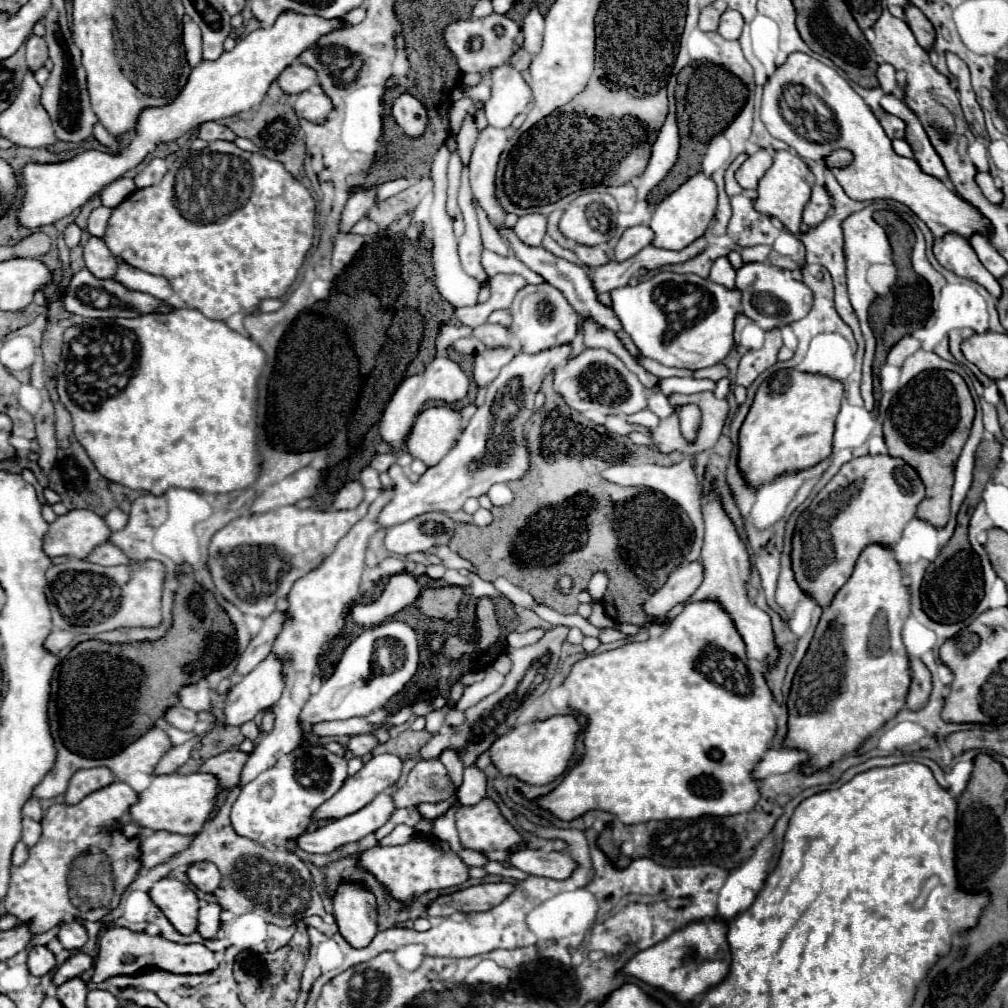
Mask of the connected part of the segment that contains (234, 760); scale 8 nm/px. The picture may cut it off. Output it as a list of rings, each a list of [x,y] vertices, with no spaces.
[[[227,751],[221,755],[215,755],[207,759],[201,767],[199,773],[209,773],[217,777],[217,785],[221,789],[233,789],[235,783],[239,781],[239,771],[243,769],[243,763],[247,761],[247,753],[243,751]]]

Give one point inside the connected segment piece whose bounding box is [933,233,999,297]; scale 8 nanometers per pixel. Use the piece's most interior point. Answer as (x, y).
(952, 251)

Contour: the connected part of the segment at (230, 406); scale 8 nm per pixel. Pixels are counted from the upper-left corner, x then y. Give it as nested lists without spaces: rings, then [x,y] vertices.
[[[173,307],[169,313],[147,313],[133,319],[99,319],[83,321],[65,331],[65,343],[61,361],[57,367],[57,393],[61,403],[73,417],[75,437],[95,463],[97,471],[115,483],[121,483],[129,489],[147,489],[153,495],[163,495],[167,487],[181,487],[205,493],[231,493],[237,489],[249,487],[259,473],[259,457],[255,449],[255,395],[257,379],[265,367],[263,349],[249,337],[245,337],[244,315],[234,314],[228,325],[225,321],[207,319],[199,309]]]

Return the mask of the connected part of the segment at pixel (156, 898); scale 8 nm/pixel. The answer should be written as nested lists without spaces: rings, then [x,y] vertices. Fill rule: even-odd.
[[[167,877],[155,883],[149,895],[181,935],[189,935],[197,929],[199,899],[185,883]]]

